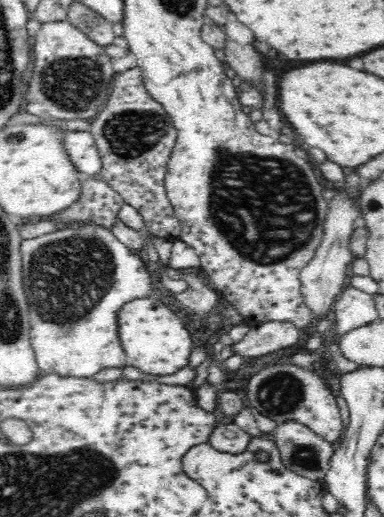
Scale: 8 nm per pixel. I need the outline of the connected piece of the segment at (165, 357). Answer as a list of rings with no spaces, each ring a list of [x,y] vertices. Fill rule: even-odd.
[[[139,298],[120,311],[119,338],[126,354],[125,364],[135,366],[143,374],[171,376],[189,366],[195,344],[185,320],[161,300]]]

